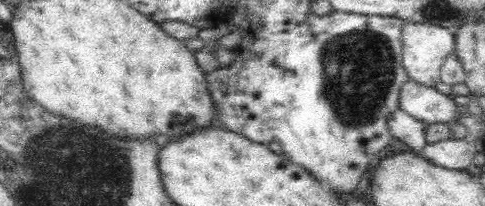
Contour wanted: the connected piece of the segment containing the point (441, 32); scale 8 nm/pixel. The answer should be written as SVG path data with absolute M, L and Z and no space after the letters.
M406 22L402 28L402 61L410 80L435 87L445 59L453 53L454 34L443 26Z

